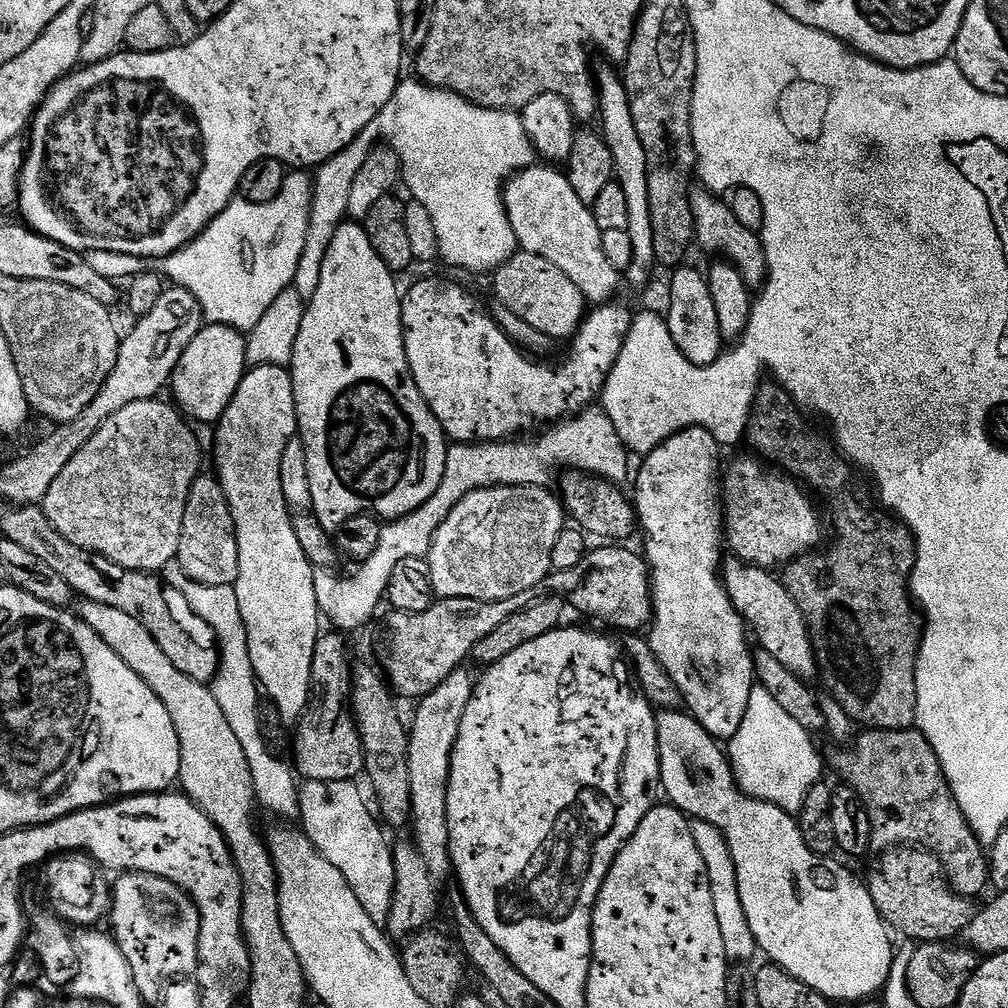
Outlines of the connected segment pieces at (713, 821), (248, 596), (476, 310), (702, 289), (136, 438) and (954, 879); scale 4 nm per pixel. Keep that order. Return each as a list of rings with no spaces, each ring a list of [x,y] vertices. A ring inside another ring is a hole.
[[[660,710],[656,712],[656,737],[658,738],[658,780],[662,785],[662,792],[666,795],[667,803],[683,812],[685,816],[693,821],[701,820],[704,824],[709,824],[712,828],[717,828],[724,835],[724,840],[728,843],[728,856],[732,859],[731,871],[736,877],[738,886],[738,898],[742,902],[742,910],[746,914],[746,922],[756,939],[757,949],[761,953],[768,955],[767,959],[780,968],[785,968],[791,976],[798,978],[806,986],[810,986],[818,994],[822,994],[828,1000],[839,1002],[839,1000],[864,1000],[867,996],[872,996],[881,991],[888,982],[890,970],[894,967],[892,960],[892,940],[888,937],[890,928],[884,923],[879,910],[874,906],[874,898],[870,898],[867,883],[856,881],[856,876],[848,868],[843,868],[836,861],[836,858],[824,858],[815,856],[806,846],[802,838],[802,830],[797,817],[793,813],[782,810],[765,800],[756,800],[753,796],[747,796],[741,792],[739,784],[736,783],[736,777],[733,773],[729,757],[725,749],[703,728],[699,722],[684,710]]]
[[[278,366],[249,367],[241,384],[222,414],[216,430],[215,475],[224,491],[238,542],[238,578],[235,590],[242,622],[246,626],[246,642],[256,683],[263,695],[272,699],[280,720],[289,726],[300,723],[300,715],[308,707],[312,694],[312,663],[316,639],[322,635],[322,613],[314,594],[314,565],[302,554],[302,545],[292,526],[293,513],[282,494],[282,450],[297,435],[296,403],[292,374],[288,368]]]
[[[420,280],[413,286],[409,292],[405,291],[402,296],[402,326],[404,327],[404,345],[406,346],[406,358],[410,362],[410,370],[422,398],[430,406],[430,410],[436,415],[437,422],[444,428],[445,437],[449,441],[462,444],[474,444],[477,442],[508,442],[519,432],[528,432],[531,428],[536,428],[539,424],[551,425],[553,422],[559,422],[569,414],[579,414],[593,403],[592,400],[601,395],[604,390],[604,383],[608,381],[610,370],[614,370],[614,362],[618,362],[618,354],[622,354],[622,346],[626,342],[626,334],[630,330],[634,319],[633,309],[628,309],[624,304],[609,302],[596,307],[585,315],[584,321],[580,324],[580,329],[570,341],[572,349],[568,352],[564,364],[557,368],[551,368],[548,364],[531,364],[529,357],[521,349],[517,348],[513,340],[509,339],[495,322],[491,315],[484,313],[484,308],[467,292],[464,288],[459,288],[456,284],[447,284],[444,280]]]
[[[689,266],[677,267],[671,273],[668,290],[668,312],[666,319],[674,344],[678,346],[688,362],[699,368],[712,365],[723,355],[724,339],[718,326],[718,314],[715,313],[713,295],[710,294],[707,277]]]
[[[163,399],[143,400],[142,402],[130,402],[122,410],[115,412],[92,437],[66,462],[66,468],[62,470],[44,495],[42,511],[44,517],[50,522],[54,531],[66,538],[66,542],[74,542],[74,546],[82,546],[82,550],[97,552],[99,556],[110,558],[118,566],[129,568],[135,572],[163,573],[166,565],[173,563],[180,554],[180,535],[182,534],[182,522],[186,514],[186,502],[190,494],[190,486],[196,481],[200,468],[200,448],[196,445],[196,436],[188,429],[189,421],[171,403],[163,404]]]
[[[864,730],[857,735],[854,746],[845,747],[836,756],[836,772],[847,787],[853,788],[862,798],[870,814],[872,848],[887,850],[901,846],[923,846],[940,859],[944,874],[948,877],[948,887],[958,896],[976,898],[985,887],[989,887],[989,857],[985,845],[968,825],[968,819],[962,814],[958,802],[952,797],[952,787],[944,776],[938,762],[938,754],[930,742],[918,730],[907,732],[882,732]]]

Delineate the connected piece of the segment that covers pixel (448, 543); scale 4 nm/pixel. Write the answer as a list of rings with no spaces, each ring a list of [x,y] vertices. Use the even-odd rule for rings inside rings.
[[[506,486],[468,492],[432,539],[426,557],[432,589],[445,600],[505,600],[535,589],[552,572],[550,554],[565,526],[566,509],[548,488]]]

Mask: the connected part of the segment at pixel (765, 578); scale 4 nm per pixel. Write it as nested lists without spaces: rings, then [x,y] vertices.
[[[728,558],[722,564],[724,588],[738,614],[750,629],[751,635],[760,643],[763,651],[774,654],[790,674],[805,682],[815,681],[818,676],[816,667],[816,651],[812,649],[812,639],[806,626],[806,618],[802,618],[802,610],[794,602],[794,598],[786,590],[783,579],[776,580],[771,571],[755,568],[753,564],[743,564],[735,558]]]

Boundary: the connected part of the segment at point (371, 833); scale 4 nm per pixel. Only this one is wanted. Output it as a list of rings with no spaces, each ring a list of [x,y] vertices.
[[[310,780],[301,783],[298,788],[298,820],[304,835],[310,838],[322,858],[326,858],[326,862],[330,862],[330,866],[334,866],[334,870],[338,870],[342,878],[346,878],[346,882],[354,890],[354,898],[358,898],[358,902],[362,904],[362,910],[370,914],[374,923],[384,926],[388,922],[396,885],[396,867],[392,861],[394,852],[390,844],[388,848],[388,840],[384,837],[385,829],[374,812],[372,817],[358,785],[359,783],[350,780]]]

